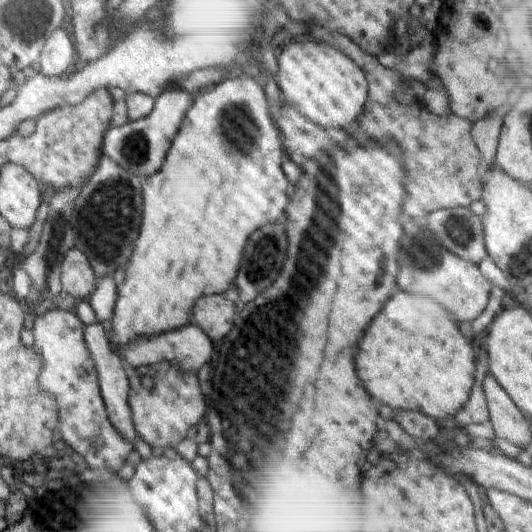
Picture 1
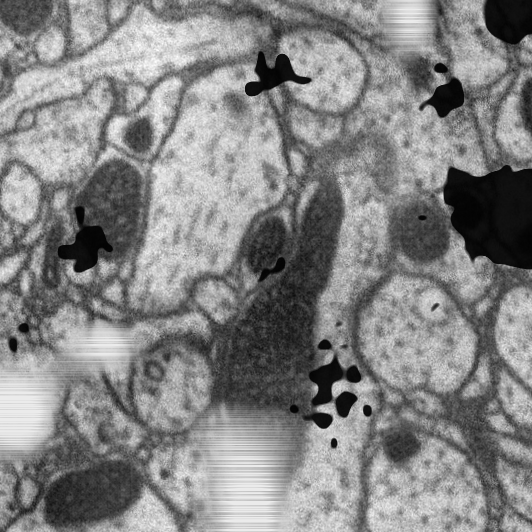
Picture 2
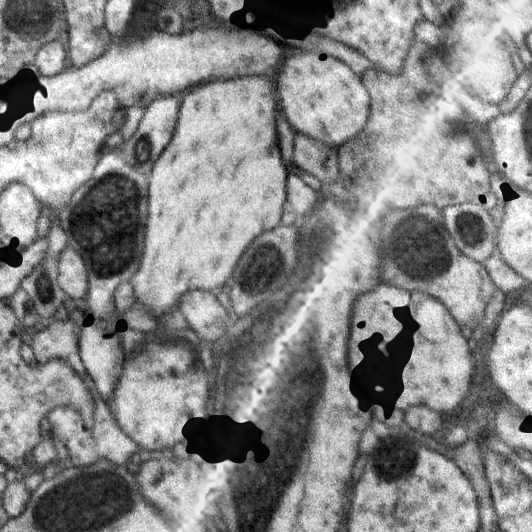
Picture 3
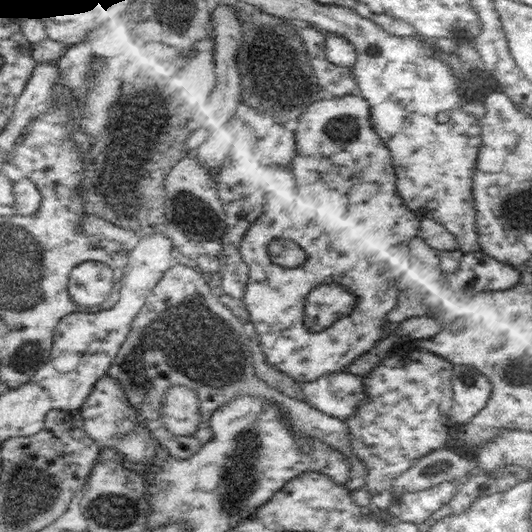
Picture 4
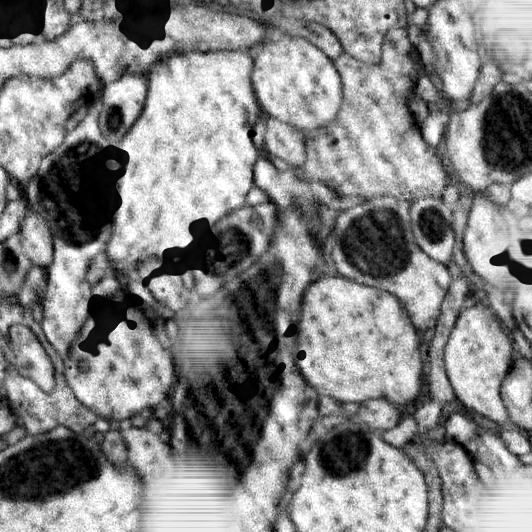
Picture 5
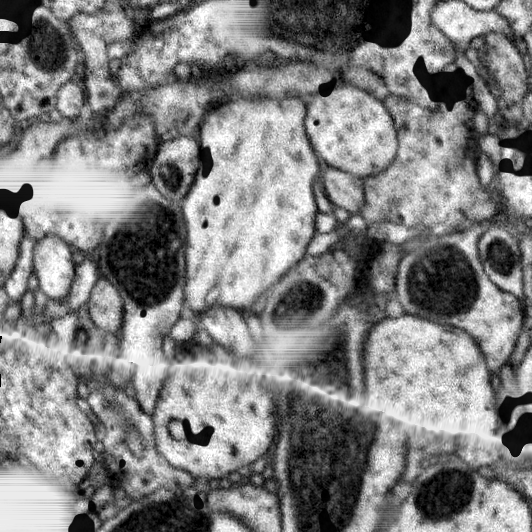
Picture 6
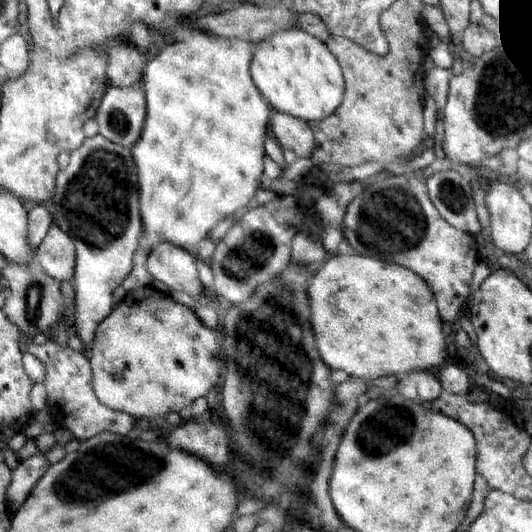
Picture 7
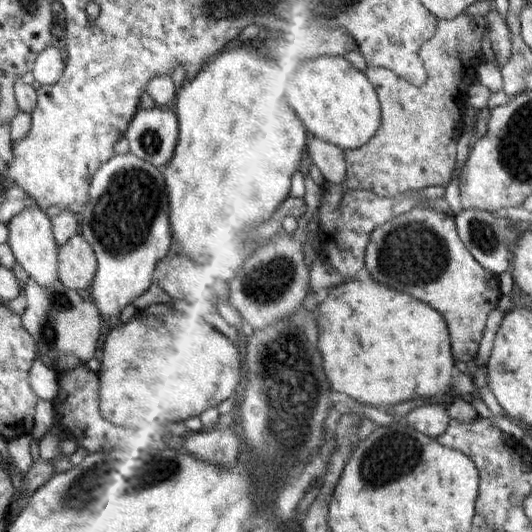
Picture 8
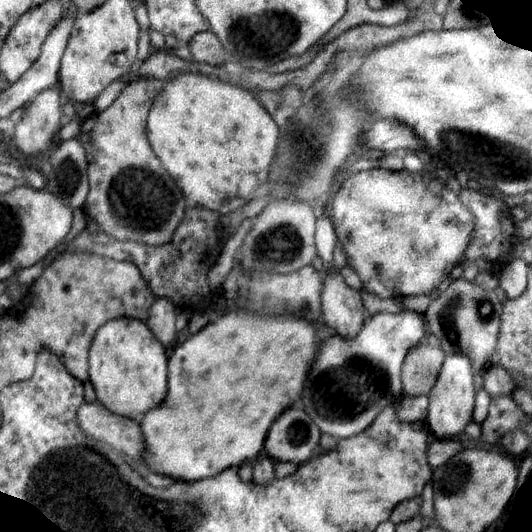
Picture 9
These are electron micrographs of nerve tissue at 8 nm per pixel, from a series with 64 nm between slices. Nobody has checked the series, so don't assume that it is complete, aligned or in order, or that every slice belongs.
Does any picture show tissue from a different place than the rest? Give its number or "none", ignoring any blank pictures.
4

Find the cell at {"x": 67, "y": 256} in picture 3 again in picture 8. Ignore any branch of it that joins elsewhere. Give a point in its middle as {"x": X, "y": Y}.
{"x": 77, "y": 260}

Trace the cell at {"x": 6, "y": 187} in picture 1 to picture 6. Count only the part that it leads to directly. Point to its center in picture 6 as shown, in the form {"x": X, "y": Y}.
{"x": 53, "y": 268}

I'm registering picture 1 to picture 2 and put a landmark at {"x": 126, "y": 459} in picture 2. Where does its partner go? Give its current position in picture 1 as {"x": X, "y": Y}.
{"x": 116, "y": 470}

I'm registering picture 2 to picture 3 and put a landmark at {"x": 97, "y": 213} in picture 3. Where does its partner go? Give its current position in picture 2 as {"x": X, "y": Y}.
{"x": 101, "y": 198}

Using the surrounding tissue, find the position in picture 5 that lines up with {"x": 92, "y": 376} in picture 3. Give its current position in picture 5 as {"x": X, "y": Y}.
{"x": 53, "y": 347}

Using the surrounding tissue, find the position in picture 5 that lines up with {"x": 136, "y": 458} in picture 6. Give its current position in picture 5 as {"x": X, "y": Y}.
{"x": 40, "y": 389}

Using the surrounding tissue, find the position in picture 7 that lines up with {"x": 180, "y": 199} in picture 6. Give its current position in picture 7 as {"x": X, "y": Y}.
{"x": 127, "y": 146}

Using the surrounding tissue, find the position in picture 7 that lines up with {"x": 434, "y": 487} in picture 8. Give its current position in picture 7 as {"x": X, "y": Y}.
{"x": 430, "y": 453}

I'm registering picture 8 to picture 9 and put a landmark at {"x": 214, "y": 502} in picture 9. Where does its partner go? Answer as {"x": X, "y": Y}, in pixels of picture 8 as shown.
{"x": 191, "y": 41}

